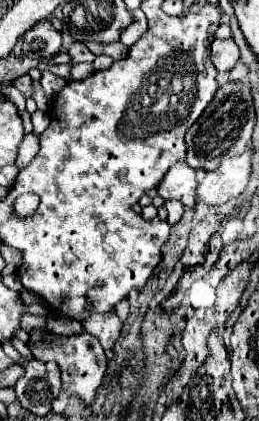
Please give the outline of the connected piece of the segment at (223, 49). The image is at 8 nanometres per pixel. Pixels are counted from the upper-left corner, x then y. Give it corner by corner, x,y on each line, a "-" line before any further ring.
225,38
225,40
213,40
211,42
211,60
215,64
215,68
219,72
231,70
235,66
235,62
239,60
239,48
233,42
233,38

